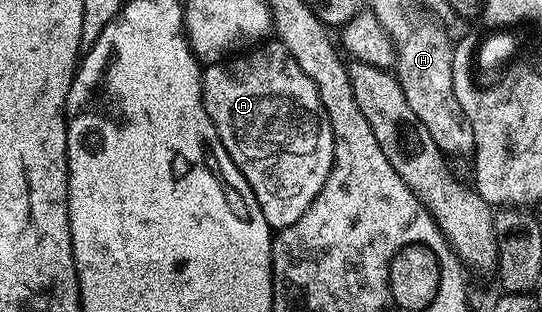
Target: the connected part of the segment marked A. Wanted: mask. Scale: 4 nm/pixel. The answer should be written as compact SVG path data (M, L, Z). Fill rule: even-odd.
M263 42L242 54L232 55L226 60L220 60L217 64L209 64L203 68L203 105L209 118L213 118L213 126L217 126L221 146L225 146L229 158L233 158L233 162L237 166L237 170L241 170L245 182L249 182L249 186L257 198L257 206L261 206L261 214L265 214L267 225L273 230L293 226L293 222L297 222L297 218L301 218L301 214L305 214L305 210L309 210L309 202L313 202L313 198L317 198L321 186L325 186L325 178L329 178L329 170L333 166L333 150L335 149L333 126L329 126L329 114L325 114L325 106L321 106L317 86L313 86L309 74L305 74L305 70L301 70L301 66L297 66L297 58L293 58L293 54L289 54L289 50L285 50L283 44Z

